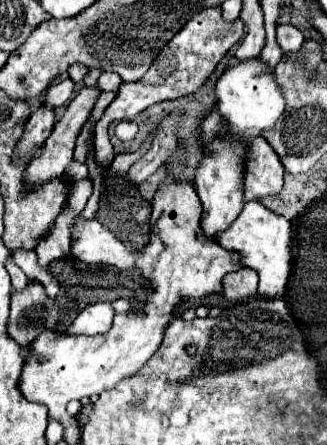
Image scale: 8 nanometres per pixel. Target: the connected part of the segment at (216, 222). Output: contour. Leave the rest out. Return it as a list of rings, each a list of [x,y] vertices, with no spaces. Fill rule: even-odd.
[[[262,57],[238,61],[236,65],[224,69],[216,81],[216,111],[220,115],[218,135],[206,143],[202,157],[194,169],[194,185],[202,201],[202,229],[208,237],[216,237],[220,231],[228,229],[230,223],[240,215],[244,207],[244,179],[246,179],[246,159],[250,155],[252,143],[264,131],[270,131],[278,117],[284,113],[284,95],[276,81],[274,69],[262,61]]]

